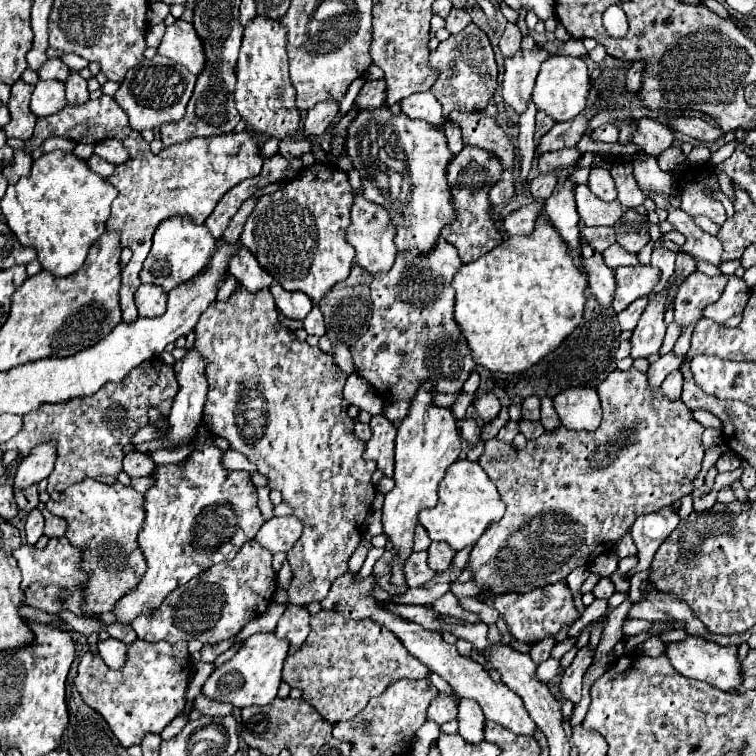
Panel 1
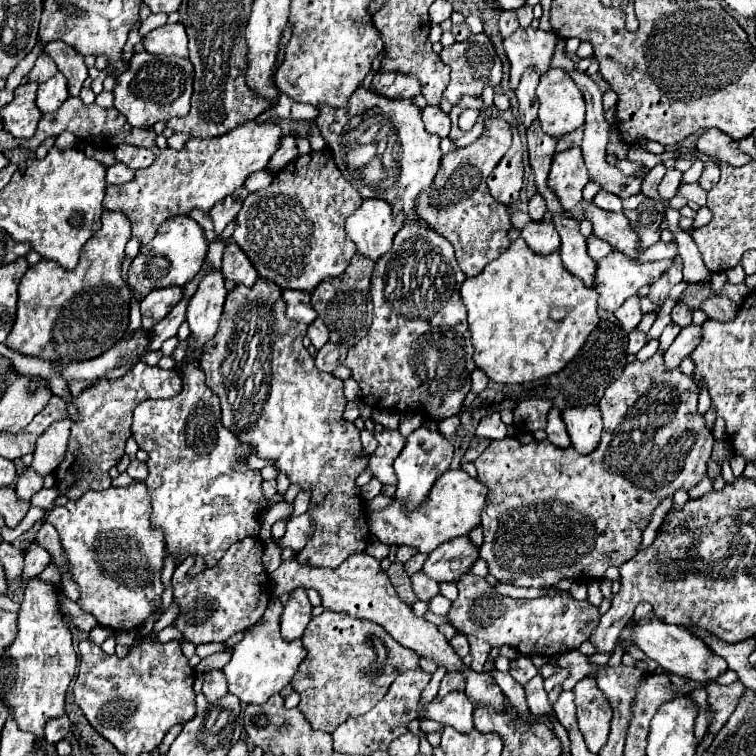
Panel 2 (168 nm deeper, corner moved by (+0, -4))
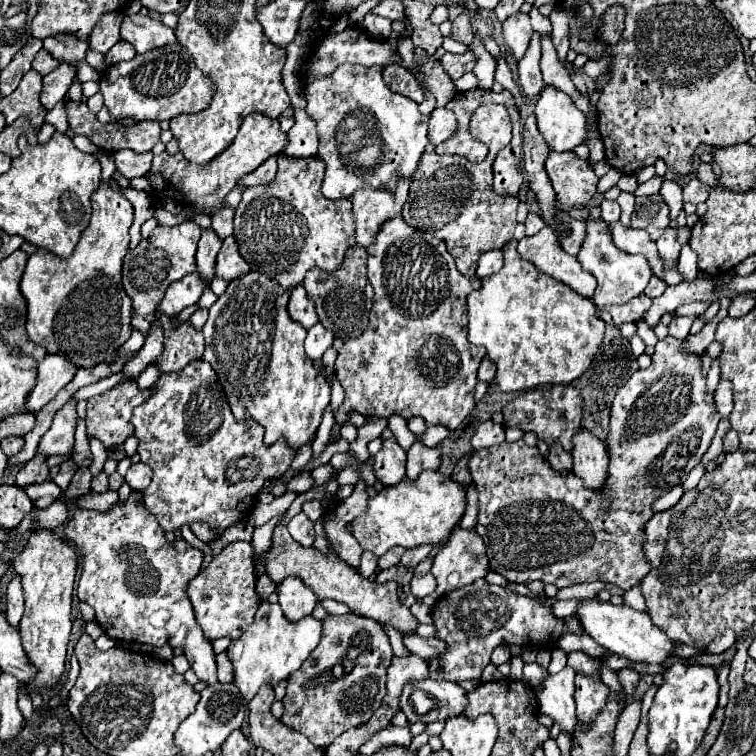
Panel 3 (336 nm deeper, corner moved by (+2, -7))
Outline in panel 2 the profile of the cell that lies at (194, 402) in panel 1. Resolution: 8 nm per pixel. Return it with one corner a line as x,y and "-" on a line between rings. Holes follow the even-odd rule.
220,270
206,272
200,278
198,290
194,292
186,308
186,322
190,324
190,330
192,330
190,338
194,346
188,362
200,360
204,342
216,334
224,300
226,300
226,288
224,288
222,272

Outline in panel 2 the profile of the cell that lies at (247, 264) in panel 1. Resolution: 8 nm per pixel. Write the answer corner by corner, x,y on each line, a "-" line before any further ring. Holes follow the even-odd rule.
228,240
226,248
224,248
222,274
224,274
226,280
234,280
236,284
244,284
244,286
252,286
258,278
258,274
256,274
254,266
250,264
248,256
232,240

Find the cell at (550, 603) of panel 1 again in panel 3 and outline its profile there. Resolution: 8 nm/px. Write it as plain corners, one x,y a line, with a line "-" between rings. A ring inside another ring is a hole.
478,579
468,587
450,591
448,595
440,597
432,617
438,629
436,637
448,643
448,651
442,657
430,659
430,677
456,683
480,679
482,669
490,663
490,653
498,645
518,645
532,651
550,647
552,651
566,633
584,635
584,627
576,615
560,619
552,613
550,599
538,601
532,597
508,593
500,585
490,585
484,579
-
468,655
474,655
474,665
468,663

